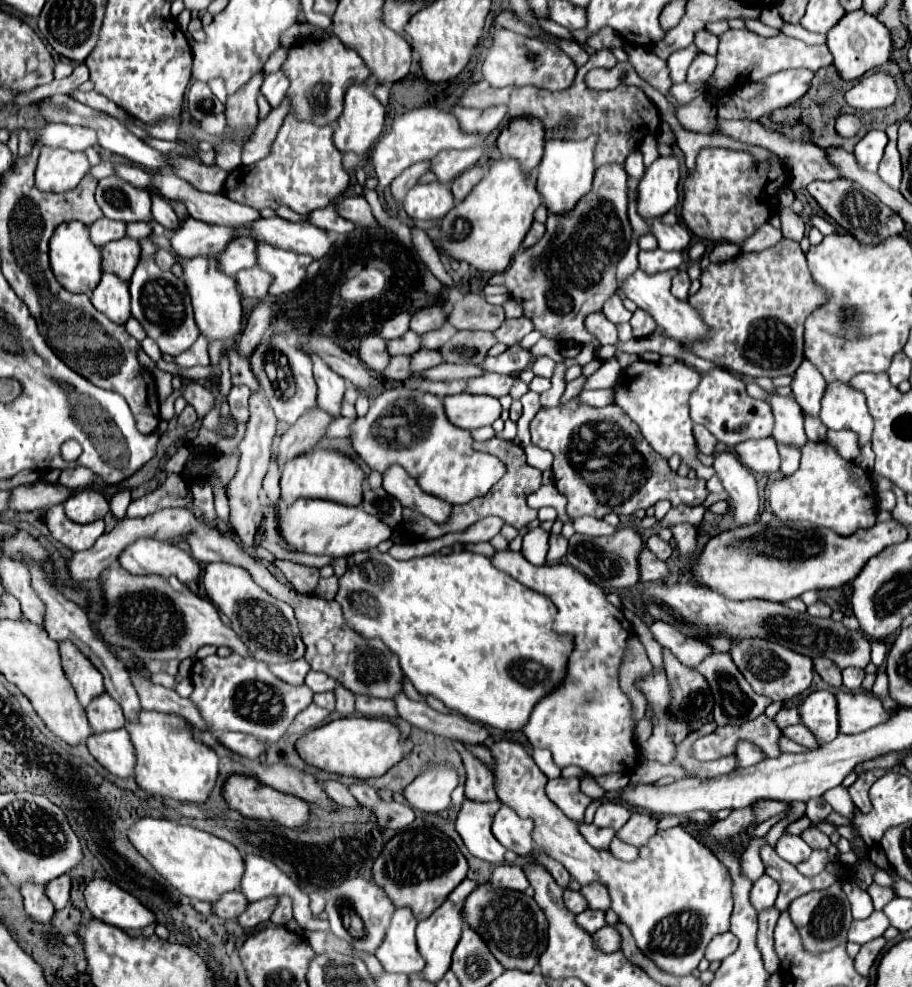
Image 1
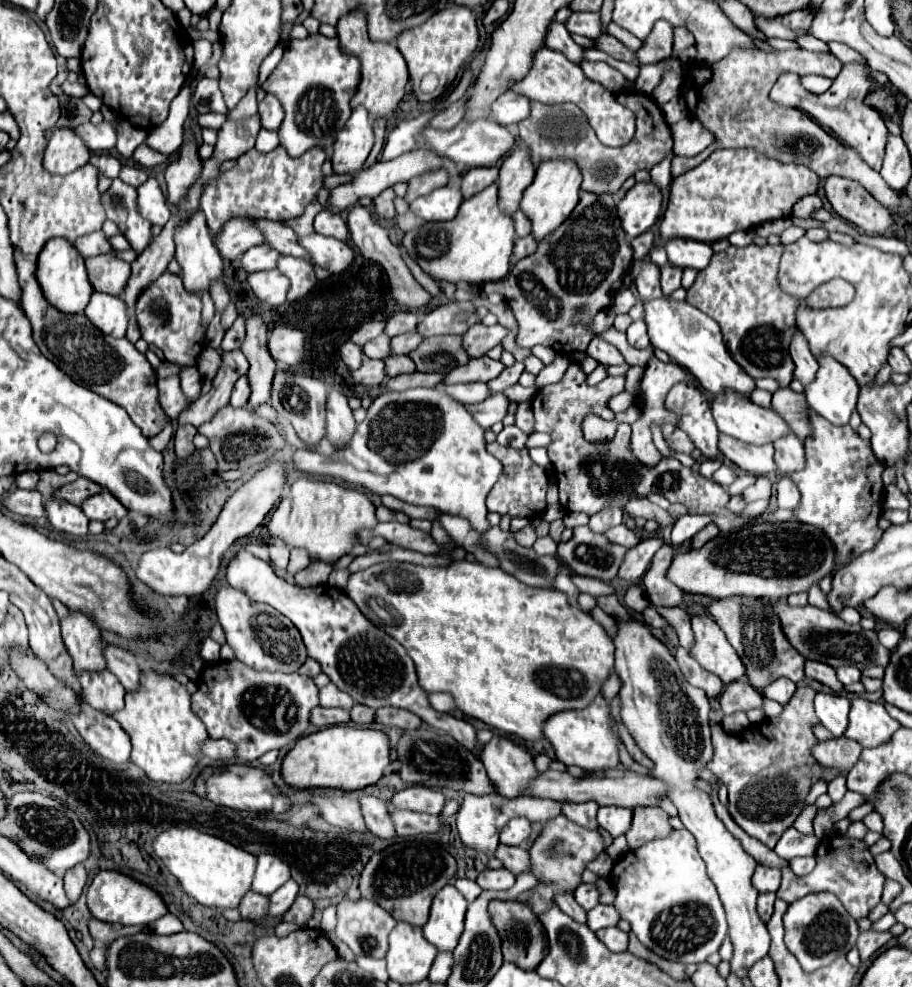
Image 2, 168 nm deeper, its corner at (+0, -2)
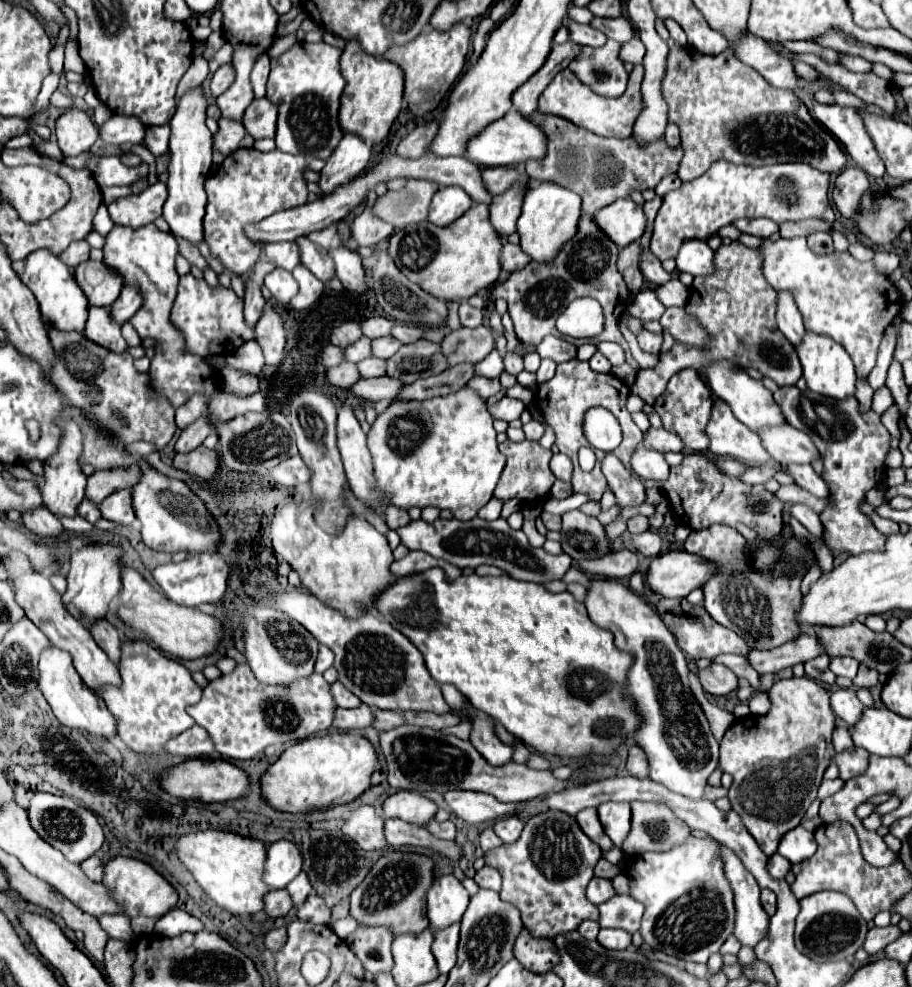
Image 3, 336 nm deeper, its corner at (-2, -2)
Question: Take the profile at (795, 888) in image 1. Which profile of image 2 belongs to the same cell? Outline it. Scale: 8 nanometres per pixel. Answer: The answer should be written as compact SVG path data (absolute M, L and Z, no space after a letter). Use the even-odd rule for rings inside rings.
M829 835L820 842L815 857L817 857L817 867L813 869L813 873L805 877L797 877L789 867L781 867L783 881L777 891L779 899L793 903L809 893L829 891L843 901L845 909L849 909L849 913L855 919L865 917L881 901L885 877L877 871L875 861L869 849L863 845L863 841L849 841L845 835Z

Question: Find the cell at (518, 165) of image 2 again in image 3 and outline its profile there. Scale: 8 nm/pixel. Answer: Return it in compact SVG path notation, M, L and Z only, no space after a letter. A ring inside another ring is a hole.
M517 183L517 187L511 187L505 191L505 195L493 197L493 203L489 207L489 221L493 223L493 229L501 239L509 237L517 231L517 219L521 215L525 189Z

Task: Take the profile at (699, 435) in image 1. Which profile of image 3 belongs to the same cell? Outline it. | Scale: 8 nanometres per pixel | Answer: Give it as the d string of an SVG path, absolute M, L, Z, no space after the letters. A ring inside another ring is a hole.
M653 427L645 433L645 447L661 451L661 453L683 451L683 443L681 443L681 439L677 439L677 435L669 433L665 429L653 429Z

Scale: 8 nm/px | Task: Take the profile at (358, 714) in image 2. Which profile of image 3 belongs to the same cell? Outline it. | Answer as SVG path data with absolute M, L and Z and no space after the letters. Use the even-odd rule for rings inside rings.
M375 711L373 727L377 731L389 731L389 729L401 727L401 725L405 725L405 719L401 717L401 713L395 713L395 711Z

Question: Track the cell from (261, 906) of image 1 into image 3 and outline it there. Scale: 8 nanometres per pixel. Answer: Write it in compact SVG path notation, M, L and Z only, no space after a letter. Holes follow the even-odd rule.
M301 871L301 873L287 885L287 891L289 891L289 895L291 895L291 899L293 899L295 905L303 905L303 903L305 903L305 899L313 893L313 887L311 887L305 871Z

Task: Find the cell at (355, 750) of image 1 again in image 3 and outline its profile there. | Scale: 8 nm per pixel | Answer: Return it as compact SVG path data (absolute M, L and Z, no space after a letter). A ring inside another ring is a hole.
M351 733L317 735L285 749L281 757L267 767L259 779L261 795L269 807L283 813L301 815L325 811L355 801L371 787L369 777L377 769L377 755L367 739Z

